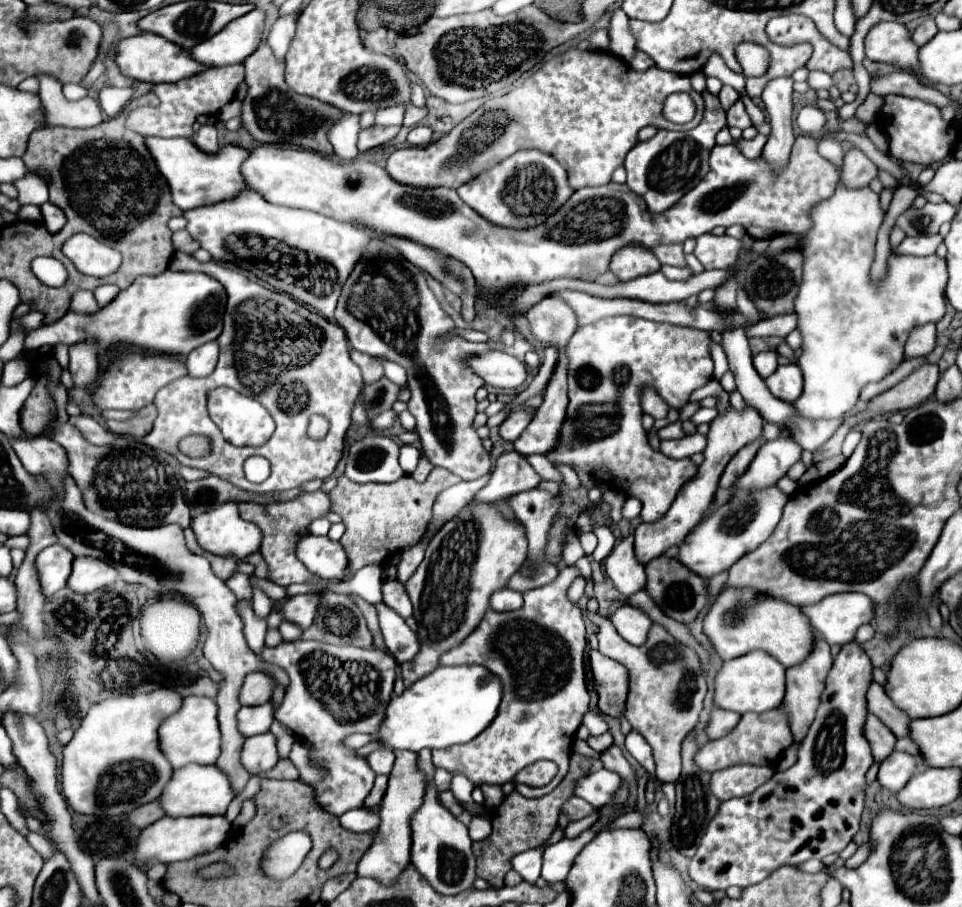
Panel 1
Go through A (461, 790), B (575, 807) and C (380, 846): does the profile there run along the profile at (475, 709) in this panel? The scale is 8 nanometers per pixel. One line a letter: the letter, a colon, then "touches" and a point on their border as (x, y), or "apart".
A: apart
B: apart
C: touches (406, 749)

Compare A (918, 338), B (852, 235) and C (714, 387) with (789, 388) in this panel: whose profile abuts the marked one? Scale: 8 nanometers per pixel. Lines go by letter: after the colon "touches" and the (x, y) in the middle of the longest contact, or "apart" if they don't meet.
A: apart
B: touches (803, 382)
C: apart

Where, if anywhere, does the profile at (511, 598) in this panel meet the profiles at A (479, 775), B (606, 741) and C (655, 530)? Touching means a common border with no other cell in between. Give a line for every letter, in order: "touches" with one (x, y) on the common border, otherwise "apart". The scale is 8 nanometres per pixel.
A: touches (509, 611)
B: apart
C: apart

